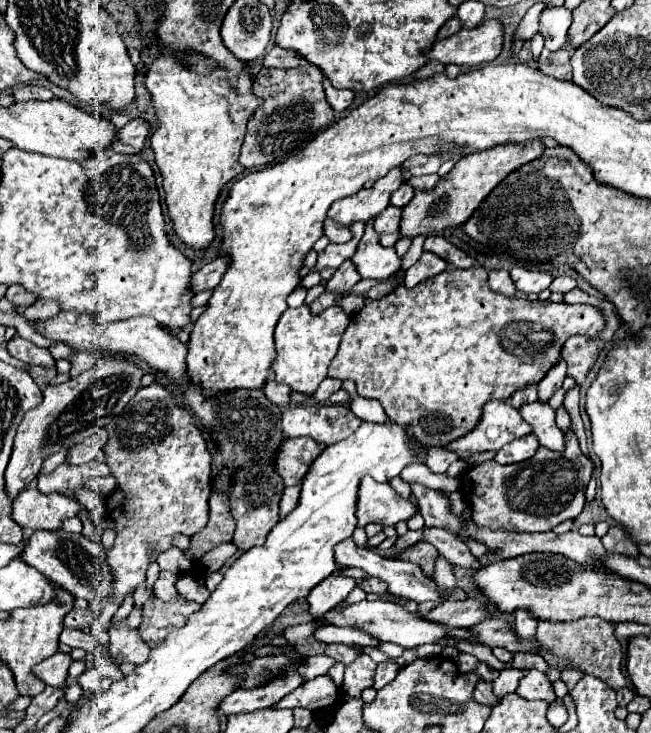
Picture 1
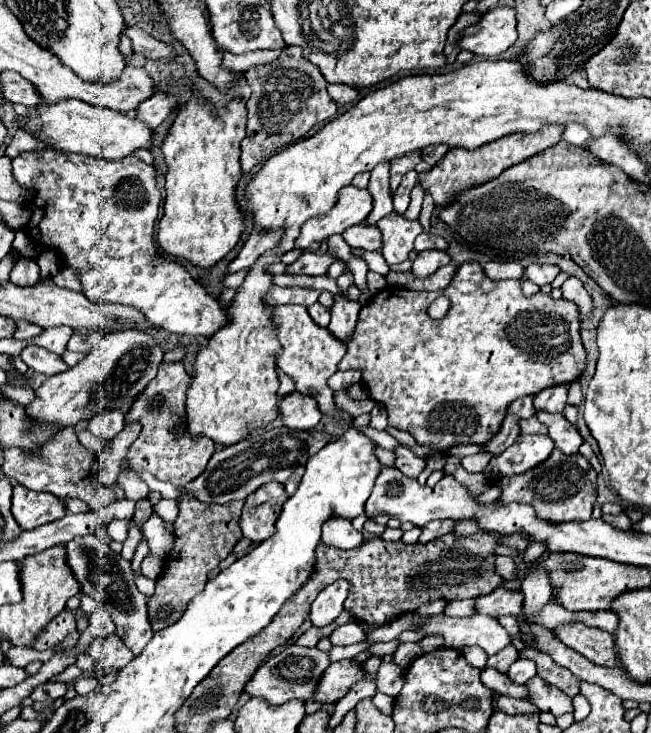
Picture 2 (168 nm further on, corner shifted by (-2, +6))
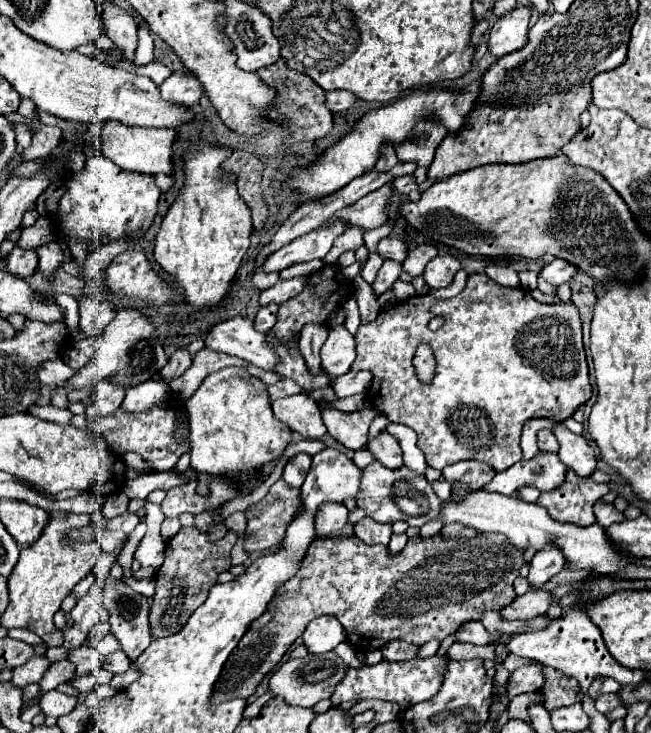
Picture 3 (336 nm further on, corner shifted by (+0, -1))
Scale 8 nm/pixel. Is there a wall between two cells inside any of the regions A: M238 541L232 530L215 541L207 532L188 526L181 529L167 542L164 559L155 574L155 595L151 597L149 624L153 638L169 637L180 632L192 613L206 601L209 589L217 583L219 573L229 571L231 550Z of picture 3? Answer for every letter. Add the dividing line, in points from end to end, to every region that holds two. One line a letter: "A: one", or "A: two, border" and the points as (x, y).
A: one

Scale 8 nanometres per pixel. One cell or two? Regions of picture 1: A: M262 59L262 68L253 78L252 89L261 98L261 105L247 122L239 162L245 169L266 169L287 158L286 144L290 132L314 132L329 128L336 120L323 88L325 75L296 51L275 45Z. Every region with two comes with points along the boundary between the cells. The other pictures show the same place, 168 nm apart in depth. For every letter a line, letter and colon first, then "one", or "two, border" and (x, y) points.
A: two, border (307, 61), (287, 68), (263, 66)

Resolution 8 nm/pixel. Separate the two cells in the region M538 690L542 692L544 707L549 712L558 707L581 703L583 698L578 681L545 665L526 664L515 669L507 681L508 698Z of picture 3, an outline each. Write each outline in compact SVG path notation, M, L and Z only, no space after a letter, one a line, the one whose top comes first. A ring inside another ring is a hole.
M526 664L519 667L510 674L509 681L507 681L508 698L540 690L544 680L544 674L539 664Z
M540 666L545 680L539 691L543 695L544 707L549 712L558 707L582 702L583 693L578 681L552 667Z

